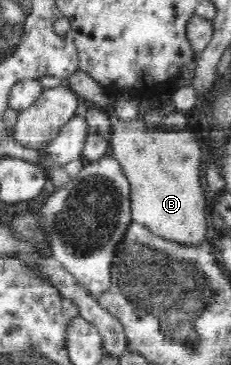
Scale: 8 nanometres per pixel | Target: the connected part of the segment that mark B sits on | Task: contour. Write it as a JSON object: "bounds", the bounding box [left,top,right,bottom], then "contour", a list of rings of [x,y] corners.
{"bounds":[110,116,211,246],"contour":[[[115,116],[110,118],[111,126],[112,126],[112,136],[110,138],[111,142],[111,154],[114,155],[115,159],[130,184],[130,201],[131,201],[131,216],[132,222],[137,223],[138,225],[143,225],[145,228],[149,229],[149,232],[153,233],[155,237],[161,237],[162,240],[167,240],[169,242],[174,242],[174,244],[179,244],[181,246],[201,246],[207,241],[207,232],[208,229],[211,227],[211,222],[209,216],[205,214],[205,210],[207,210],[207,198],[205,197],[205,191],[201,187],[201,180],[199,179],[199,174],[201,174],[201,162],[205,157],[205,142],[195,136],[195,132],[192,132],[188,129],[183,129],[179,131],[175,130],[167,130],[163,125],[160,127],[151,127],[151,125],[147,125],[147,120],[143,116],[136,116],[129,122],[123,121],[121,118]]]}

